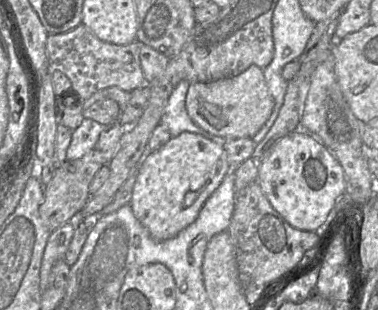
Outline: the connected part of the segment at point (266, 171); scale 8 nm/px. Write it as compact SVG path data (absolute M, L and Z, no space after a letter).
M303 129L287 134L276 143L261 163L257 181L272 207L290 226L302 231L315 232L326 221L336 199L345 192L345 175L340 162L321 141Z

